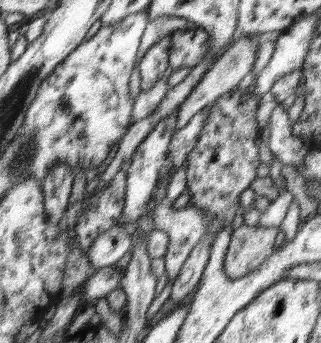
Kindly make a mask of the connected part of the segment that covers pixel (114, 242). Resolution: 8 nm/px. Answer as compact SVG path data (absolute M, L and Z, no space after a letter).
M119 225L99 233L86 252L90 265L96 269L116 264L133 245L132 238Z

